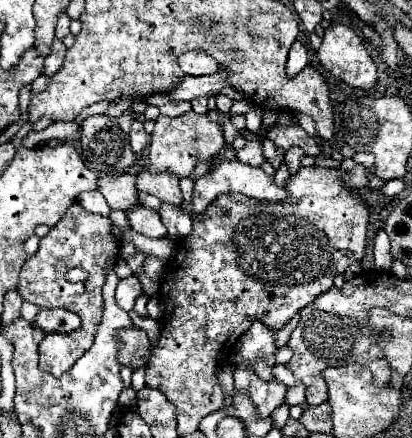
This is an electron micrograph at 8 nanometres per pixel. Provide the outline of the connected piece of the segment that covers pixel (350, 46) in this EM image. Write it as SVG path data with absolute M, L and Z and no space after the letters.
M332 24L326 28L318 48L320 64L342 78L352 88L376 88L376 64L372 62L360 36L346 24Z

